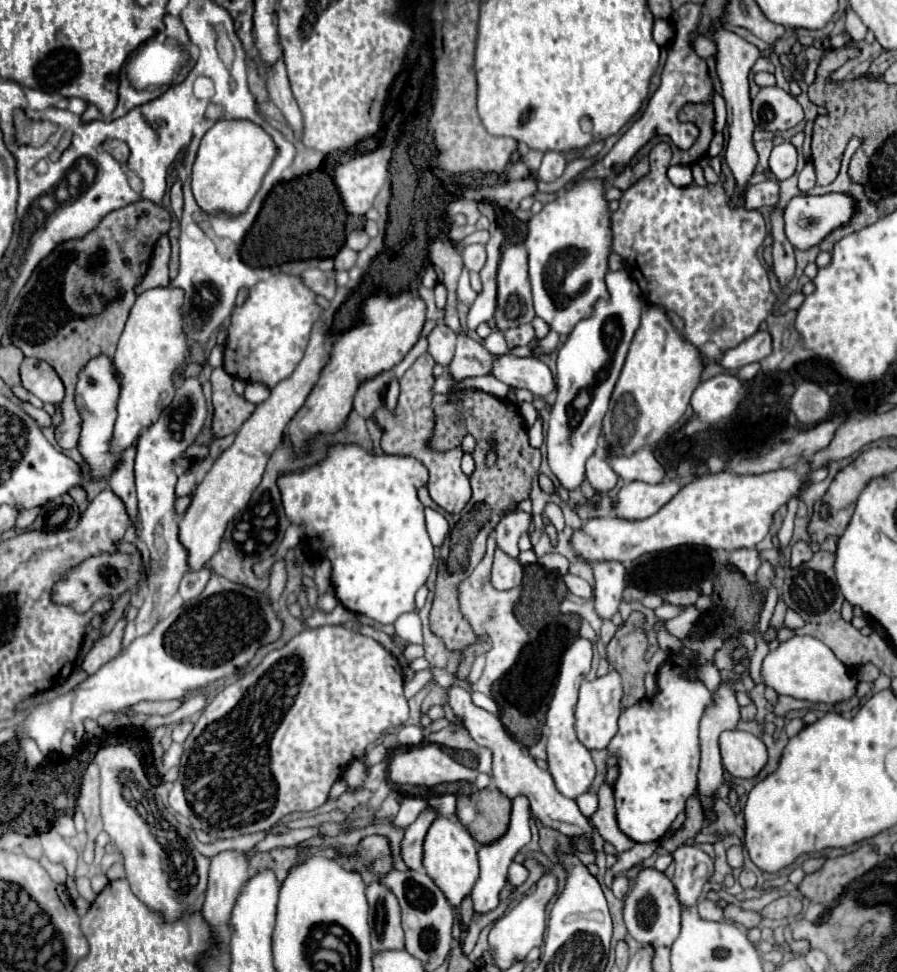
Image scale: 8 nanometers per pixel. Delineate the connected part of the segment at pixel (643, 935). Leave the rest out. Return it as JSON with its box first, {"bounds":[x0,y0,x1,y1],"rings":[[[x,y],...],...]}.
{"bounds":[623,868,681,948],"rings":[[[643,868],[633,882],[635,886],[631,894],[625,898],[623,908],[629,934],[645,946],[649,944],[653,948],[657,946],[669,948],[679,936],[679,920],[681,920],[681,906],[677,904],[677,892],[673,892],[671,880],[663,872],[657,872],[655,868]]]}

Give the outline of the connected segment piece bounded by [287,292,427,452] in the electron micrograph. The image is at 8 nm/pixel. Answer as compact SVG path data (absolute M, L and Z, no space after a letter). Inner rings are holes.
M379 292L363 302L359 324L337 338L329 354L329 362L323 366L317 384L287 426L287 436L289 440L293 440L293 444L297 444L297 452L305 450L305 442L313 434L335 432L345 424L345 418L353 408L353 392L357 392L357 384L361 384L361 380L367 380L369 376L377 376L377 372L391 370L407 356L407 352L421 336L425 312L425 302L409 292L395 296Z

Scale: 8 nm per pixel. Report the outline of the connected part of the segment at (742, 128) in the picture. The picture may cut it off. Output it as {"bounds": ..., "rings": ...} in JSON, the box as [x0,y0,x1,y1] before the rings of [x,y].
{"bounds":[715,24,761,208],"rings":[[[715,24],[715,42],[717,42],[717,76],[723,84],[723,98],[727,102],[727,132],[729,132],[729,140],[725,144],[725,160],[727,166],[731,168],[731,174],[735,178],[735,192],[729,200],[729,204],[733,208],[739,208],[745,204],[743,192],[749,188],[749,178],[755,172],[757,166],[757,150],[753,146],[753,130],[755,130],[755,122],[751,118],[751,100],[749,100],[749,80],[747,74],[751,70],[751,66],[755,64],[755,60],[761,56],[761,52],[757,50],[757,46],[749,44],[747,40],[739,38],[737,34],[725,30],[721,24]]]}

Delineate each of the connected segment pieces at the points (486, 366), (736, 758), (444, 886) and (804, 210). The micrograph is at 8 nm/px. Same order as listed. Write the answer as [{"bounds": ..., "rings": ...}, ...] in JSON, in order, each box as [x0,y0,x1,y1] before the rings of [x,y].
[{"bounds":[447,334,497,380],"rings":[[[467,334],[457,336],[457,352],[453,362],[447,366],[447,372],[455,380],[463,380],[469,376],[485,376],[491,372],[493,360],[497,354],[485,350],[481,342],[475,342]]]},{"bounds":[719,730,767,778],"rings":[[[725,730],[719,736],[723,768],[733,778],[753,778],[767,762],[767,750],[761,738],[743,730]]]},{"bounds":[423,816,479,908],"rings":[[[439,816],[433,820],[423,842],[423,868],[435,880],[435,884],[443,890],[451,906],[459,908],[461,900],[473,890],[473,884],[479,876],[477,842],[459,820],[445,818],[445,816]]]},{"bounds":[785,194,853,250],"rings":[[[825,194],[825,196],[795,196],[785,208],[785,236],[787,240],[799,248],[807,250],[817,246],[833,228],[847,224],[853,216],[853,200],[847,194]]]}]

